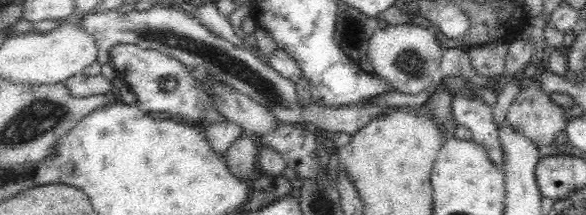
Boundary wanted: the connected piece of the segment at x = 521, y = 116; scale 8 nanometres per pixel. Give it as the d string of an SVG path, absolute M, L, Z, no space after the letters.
M537 82L516 94L506 114L507 124L538 147L552 145L568 121L563 108L549 100Z

